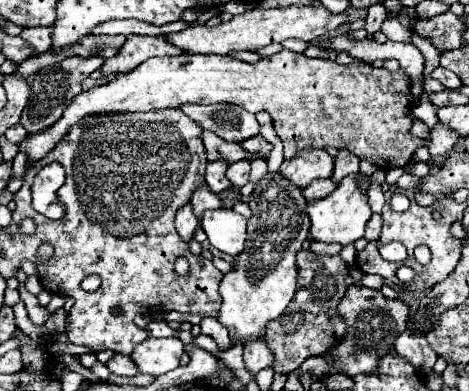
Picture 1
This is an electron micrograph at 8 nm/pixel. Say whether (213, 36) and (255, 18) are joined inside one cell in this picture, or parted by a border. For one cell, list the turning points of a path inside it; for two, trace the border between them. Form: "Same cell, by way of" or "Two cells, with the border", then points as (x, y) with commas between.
Same cell, by way of (239, 39)

